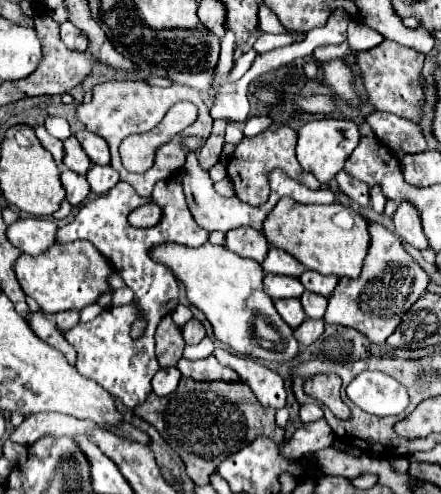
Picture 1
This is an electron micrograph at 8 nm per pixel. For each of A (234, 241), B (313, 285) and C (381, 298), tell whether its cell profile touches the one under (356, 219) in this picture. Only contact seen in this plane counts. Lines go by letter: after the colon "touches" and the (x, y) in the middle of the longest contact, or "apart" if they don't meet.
A: touches (266, 238)
B: touches (322, 274)
C: touches (364, 259)

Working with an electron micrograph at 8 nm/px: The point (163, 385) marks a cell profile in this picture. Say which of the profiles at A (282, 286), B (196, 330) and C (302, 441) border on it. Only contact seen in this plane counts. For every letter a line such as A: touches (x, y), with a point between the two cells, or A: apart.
A: apart
B: apart
C: apart

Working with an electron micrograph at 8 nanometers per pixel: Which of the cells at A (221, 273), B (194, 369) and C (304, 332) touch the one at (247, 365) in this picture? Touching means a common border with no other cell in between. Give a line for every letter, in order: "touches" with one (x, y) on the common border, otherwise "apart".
A: touches (253, 357)
B: touches (226, 366)
C: apart

